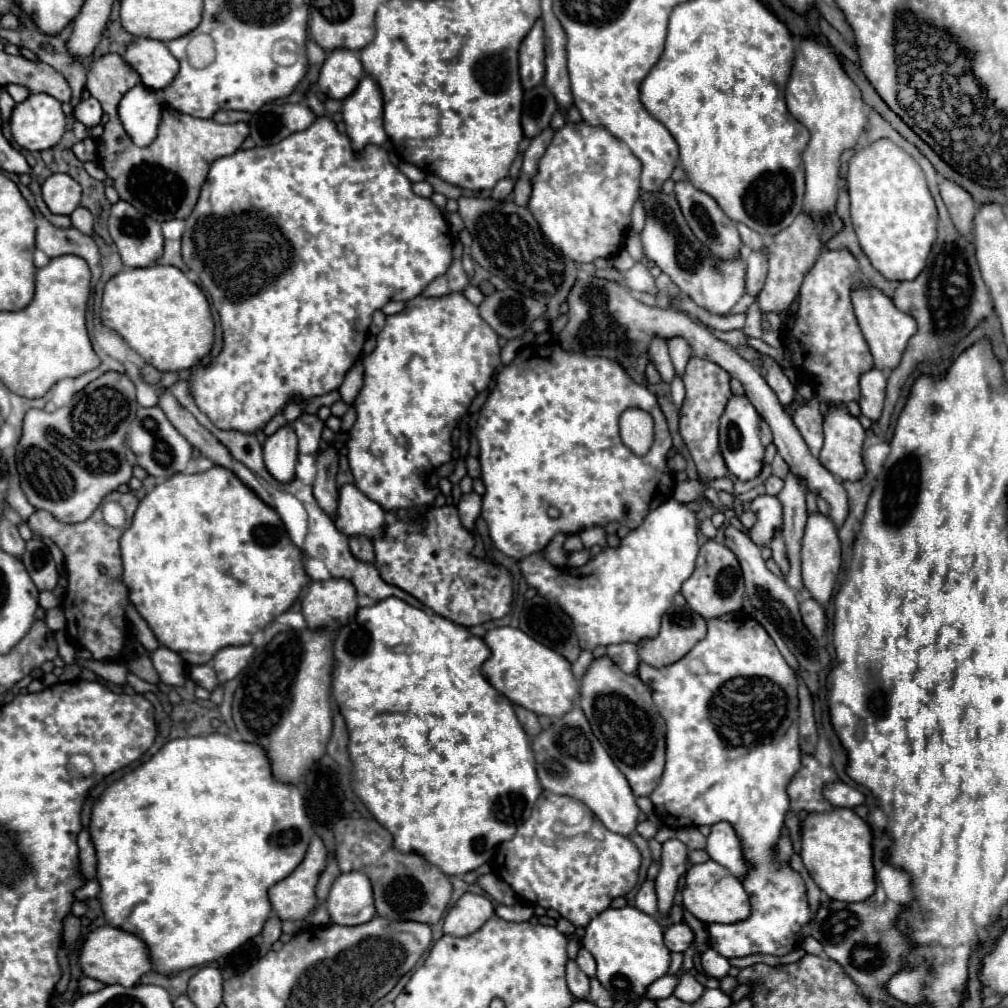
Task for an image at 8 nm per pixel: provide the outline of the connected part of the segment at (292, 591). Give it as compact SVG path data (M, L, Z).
M212 466L210 470L200 472L200 474L182 474L182 472L174 474L174 476L166 478L162 484L158 484L152 492L148 492L140 500L130 528L120 538L120 550L122 550L122 566L124 566L122 582L128 588L130 602L136 606L138 614L148 622L156 640L162 646L178 652L182 656L182 660L190 666L206 664L208 660L214 658L214 654L220 648L250 644L252 636L258 630L264 630L266 624L270 624L276 616L286 612L298 600L302 588L308 584L308 576L302 568L302 550L292 544L292 540L290 540L280 516L276 514L276 510L266 506L250 488L246 488L230 470L226 470L222 466Z

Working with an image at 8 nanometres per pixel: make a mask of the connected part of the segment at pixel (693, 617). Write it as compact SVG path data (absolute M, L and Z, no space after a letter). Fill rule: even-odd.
M672 606L662 616L662 628L656 638L638 642L642 662L660 668L684 658L696 642L706 636L706 620L688 606Z

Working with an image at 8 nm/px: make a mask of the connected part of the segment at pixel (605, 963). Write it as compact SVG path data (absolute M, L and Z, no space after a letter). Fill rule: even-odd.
M632 906L608 908L590 920L582 944L596 960L596 978L616 1002L636 1002L646 994L648 986L656 978L668 972L670 952L664 946L662 936L664 930L660 928L660 924L652 916Z

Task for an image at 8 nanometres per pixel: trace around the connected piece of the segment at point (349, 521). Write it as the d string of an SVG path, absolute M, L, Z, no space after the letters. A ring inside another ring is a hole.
M346 484L340 490L336 528L346 536L364 536L376 540L384 534L384 510L362 494L356 486Z

